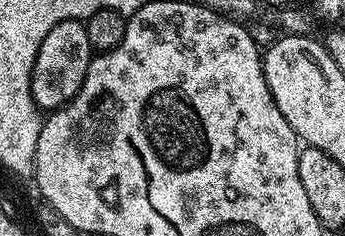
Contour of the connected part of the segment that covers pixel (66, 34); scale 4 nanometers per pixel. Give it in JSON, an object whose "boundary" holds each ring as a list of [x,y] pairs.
{"boundary":[[[61,21],[52,27],[52,31],[48,31],[48,35],[44,35],[44,43],[40,43],[30,76],[30,94],[39,110],[61,109],[78,94],[84,83],[84,75],[88,75],[91,56],[88,31],[81,21]]]}

